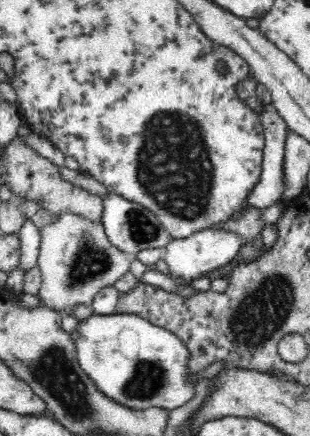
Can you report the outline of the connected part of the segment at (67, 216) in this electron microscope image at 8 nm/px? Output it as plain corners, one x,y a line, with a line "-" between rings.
62,211
44,224
40,232
37,266
41,275
39,298
50,309
63,312
74,303
90,304
103,289
114,286
134,256
118,249
108,239
101,221
92,221
71,211

